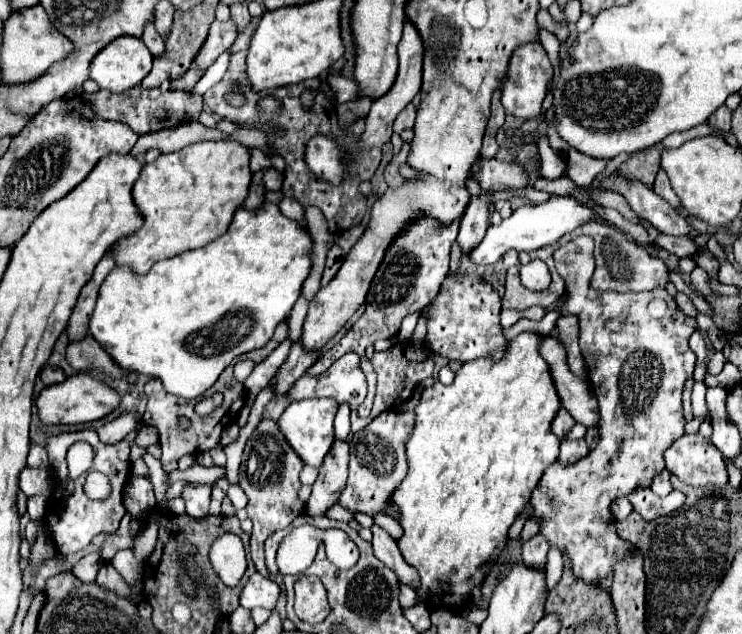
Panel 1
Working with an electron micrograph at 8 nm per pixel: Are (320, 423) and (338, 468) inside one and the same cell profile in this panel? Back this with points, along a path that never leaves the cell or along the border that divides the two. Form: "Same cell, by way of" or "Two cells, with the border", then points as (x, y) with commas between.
Two cells, with the border (319, 468), (322, 465), (322, 462), (324, 461), (326, 454), (329, 454), (330, 448), (333, 446), (335, 439)

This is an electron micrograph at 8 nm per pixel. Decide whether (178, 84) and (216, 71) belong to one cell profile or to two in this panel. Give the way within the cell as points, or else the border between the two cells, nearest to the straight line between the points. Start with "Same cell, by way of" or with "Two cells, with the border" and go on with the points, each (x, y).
Two cells, with the border (191, 92), (194, 89), (194, 86), (196, 86), (196, 84), (199, 82), (199, 79), (205, 74), (205, 69)

